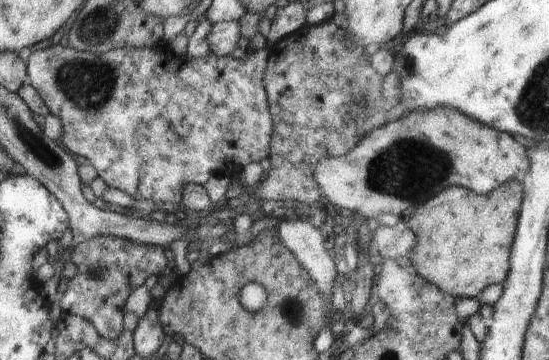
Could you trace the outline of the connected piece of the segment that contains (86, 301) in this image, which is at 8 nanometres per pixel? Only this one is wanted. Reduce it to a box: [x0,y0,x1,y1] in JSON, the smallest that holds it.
[60,236,165,340]

